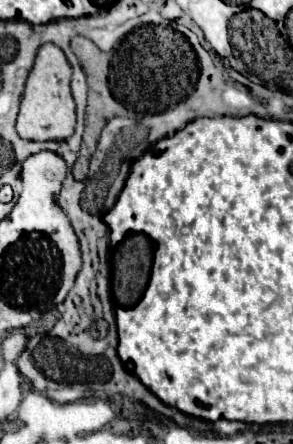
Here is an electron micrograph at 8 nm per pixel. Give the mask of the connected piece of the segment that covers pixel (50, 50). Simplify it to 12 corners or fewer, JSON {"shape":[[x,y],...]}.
{"shape":[[40,47],[16,131],[66,141],[76,111],[62,49]]}

